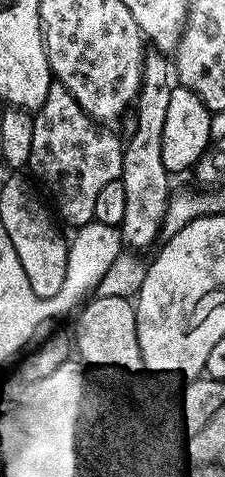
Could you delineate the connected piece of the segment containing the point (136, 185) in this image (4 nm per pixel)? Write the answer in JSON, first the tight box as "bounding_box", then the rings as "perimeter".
{"bounding_box":[121,51,173,246],"perimeter":[[[147,51],[143,55],[143,70],[141,71],[141,87],[139,95],[133,102],[135,113],[135,130],[131,138],[126,138],[123,147],[123,176],[121,178],[125,187],[125,215],[121,222],[124,246],[147,245],[155,236],[159,237],[165,219],[167,201],[173,192],[170,185],[169,174],[165,163],[161,163],[161,130],[165,127],[165,115],[169,112],[169,95],[173,88],[173,65],[164,54],[158,51]]]}

